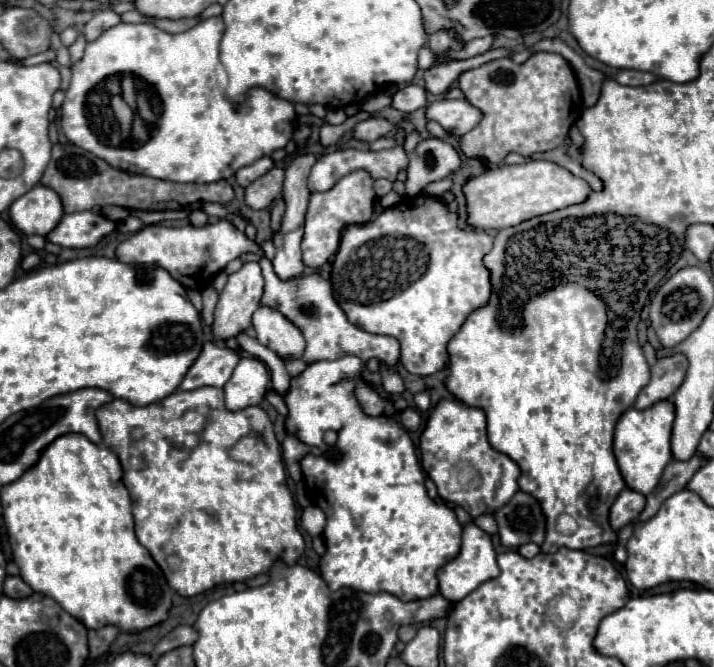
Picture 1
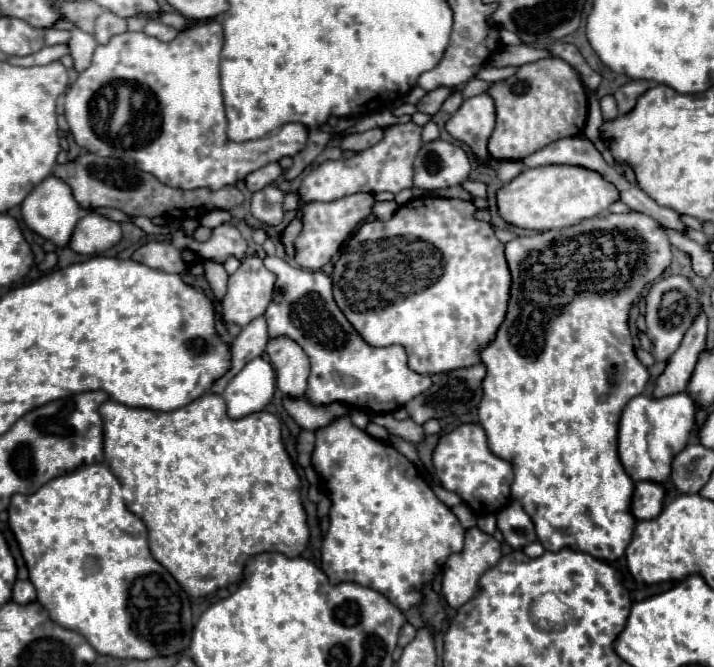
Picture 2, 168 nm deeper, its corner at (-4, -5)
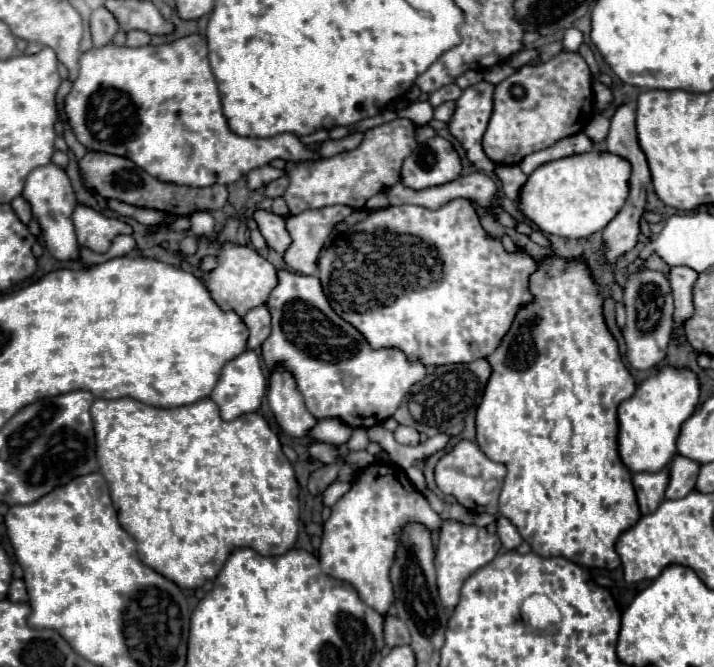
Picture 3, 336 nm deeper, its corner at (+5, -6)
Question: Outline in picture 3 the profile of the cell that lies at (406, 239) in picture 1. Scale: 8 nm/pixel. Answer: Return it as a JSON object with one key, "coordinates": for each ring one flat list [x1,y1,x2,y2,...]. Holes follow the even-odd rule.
{"coordinates":[[454,198,450,202,446,202,444,206,436,208,436,210,430,210,430,208,424,208,424,206,388,206,388,208,382,208,382,210,376,210,372,212,366,220,350,226,348,230,336,234,336,238,332,240,332,244,320,254,320,260,318,260,318,278,322,282,322,288,324,288,324,294,332,306,332,310,346,322,350,322,356,330,362,332,362,336,368,340,368,344,378,350,378,348,398,348,406,354,406,358,410,362,422,362,422,364,434,364,434,366,442,366,442,364,468,364,468,362,474,362,478,358,486,358,490,356,502,336,508,332,516,312,526,304,530,302,530,292,528,292,528,276,530,272,536,270,536,264,534,260,528,256,528,254,508,254,504,248,502,248,502,242,500,240,492,240,492,238,484,238,486,232,484,228,480,226,480,220,478,220,478,214,474,212,472,204,466,200,466,198],[410,278,414,278,416,282,412,284],[402,290,402,292,398,292],[428,352,428,354,424,354]]}

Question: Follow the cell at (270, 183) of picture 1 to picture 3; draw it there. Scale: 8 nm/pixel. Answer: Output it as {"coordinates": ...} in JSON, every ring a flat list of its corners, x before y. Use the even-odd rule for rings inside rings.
{"coordinates":[[254,210,254,216,252,216,258,224,258,230,262,232,264,240,268,242,270,248,274,248,278,254,284,254,284,250,290,246,290,234,286,230,286,224,284,224,284,218,282,216,276,216,268,210]]}

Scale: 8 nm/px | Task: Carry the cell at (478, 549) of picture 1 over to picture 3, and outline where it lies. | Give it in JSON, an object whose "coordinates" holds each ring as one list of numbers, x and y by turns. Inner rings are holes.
{"coordinates":[[444,522,440,536,438,536,438,546,436,546,436,570,438,570,438,594,442,598,442,604,446,608,454,608,460,600,460,588,464,580,476,572,478,568,484,568,500,550,500,540,494,534,488,534,486,528,478,528,474,524,464,526,458,522]]}

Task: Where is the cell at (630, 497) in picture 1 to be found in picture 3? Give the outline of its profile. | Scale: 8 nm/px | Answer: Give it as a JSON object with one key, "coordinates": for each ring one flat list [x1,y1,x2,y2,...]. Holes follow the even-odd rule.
{"coordinates":[[668,470,650,474,650,472,638,472,632,476,638,506,642,514,652,514,658,504,664,500,664,490,668,486]]}

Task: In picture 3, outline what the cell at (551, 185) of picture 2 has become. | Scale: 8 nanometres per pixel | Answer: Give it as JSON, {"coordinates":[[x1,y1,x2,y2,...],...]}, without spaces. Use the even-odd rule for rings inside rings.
{"coordinates":[[588,152,560,158,536,168,524,182,518,208,526,220,536,224,542,232,566,238,590,236,618,214,628,198,630,164,610,152]]}

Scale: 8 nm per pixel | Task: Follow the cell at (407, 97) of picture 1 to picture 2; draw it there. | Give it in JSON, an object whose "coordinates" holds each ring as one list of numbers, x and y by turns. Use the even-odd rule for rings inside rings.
{"coordinates":[[439,87,439,89,435,89,435,91,429,91,429,93,419,101,417,109,423,111,423,113,429,113,429,115,435,115,435,113,441,109,443,101,445,101,453,91,455,91,455,87]]}

